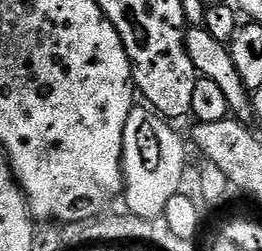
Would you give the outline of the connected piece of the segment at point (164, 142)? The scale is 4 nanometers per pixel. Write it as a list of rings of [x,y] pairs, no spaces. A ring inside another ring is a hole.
[[[135,107],[128,115],[128,123],[124,127],[124,143],[122,144],[122,175],[124,178],[125,208],[140,219],[158,219],[163,216],[168,199],[183,188],[182,176],[186,173],[186,145],[182,137],[173,129],[171,122],[149,107]]]

